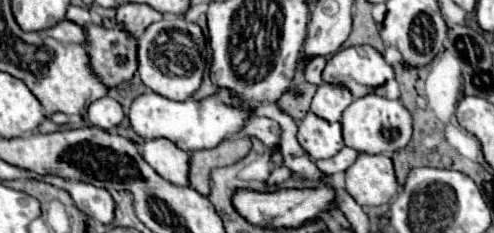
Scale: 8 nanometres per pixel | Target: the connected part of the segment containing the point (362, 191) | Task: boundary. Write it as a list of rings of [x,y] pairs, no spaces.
[[[361,153],[345,173],[345,189],[361,207],[389,203],[397,187],[393,163],[387,155]]]

